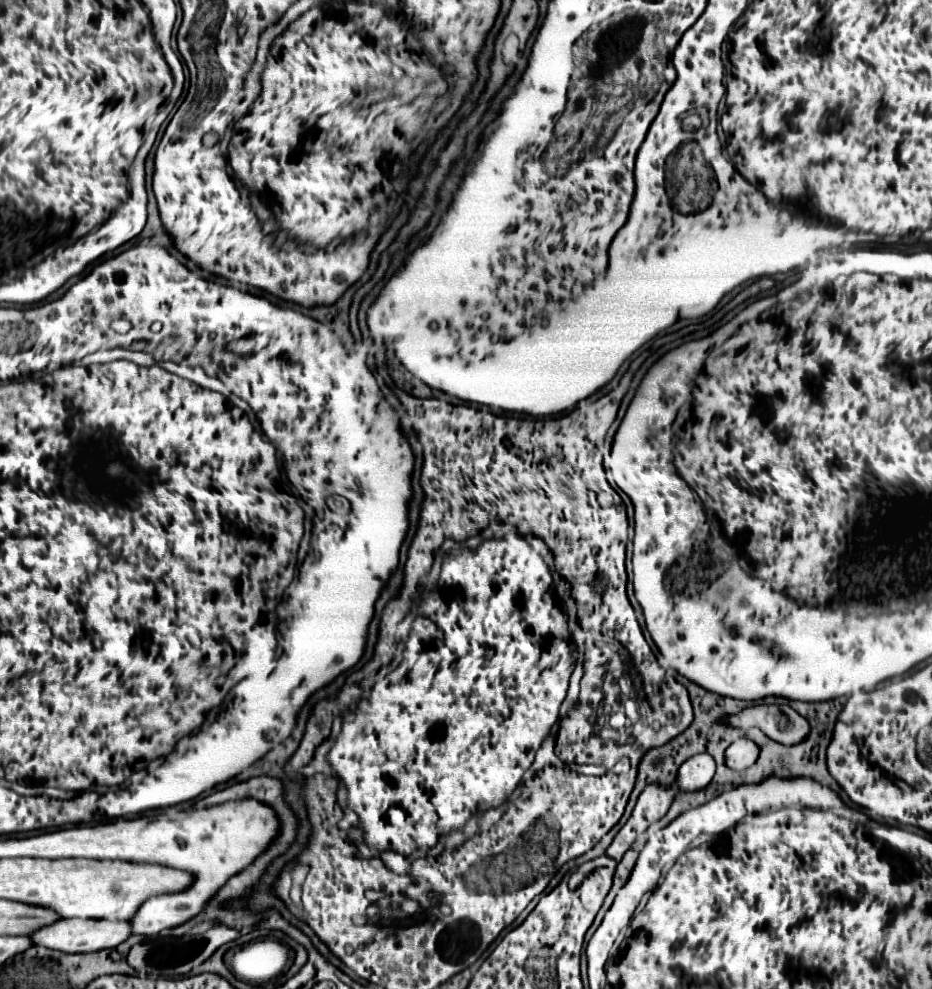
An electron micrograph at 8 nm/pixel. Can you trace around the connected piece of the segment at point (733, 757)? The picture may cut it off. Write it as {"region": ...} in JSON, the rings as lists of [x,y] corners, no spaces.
{"region":[[[738,738],[726,748],[726,766],[730,770],[746,770],[758,758],[758,746],[748,738]]]}

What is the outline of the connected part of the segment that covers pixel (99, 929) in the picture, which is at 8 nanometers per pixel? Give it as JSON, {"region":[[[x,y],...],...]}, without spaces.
{"region":[[[72,918],[72,920],[56,920],[54,924],[42,926],[40,930],[32,932],[32,944],[36,946],[46,946],[50,950],[60,950],[60,952],[68,952],[68,954],[78,954],[78,952],[96,952],[96,950],[104,950],[104,948],[114,948],[120,942],[124,942],[130,936],[130,926],[126,920],[120,922],[110,922],[110,920],[80,920],[80,918]]]}

